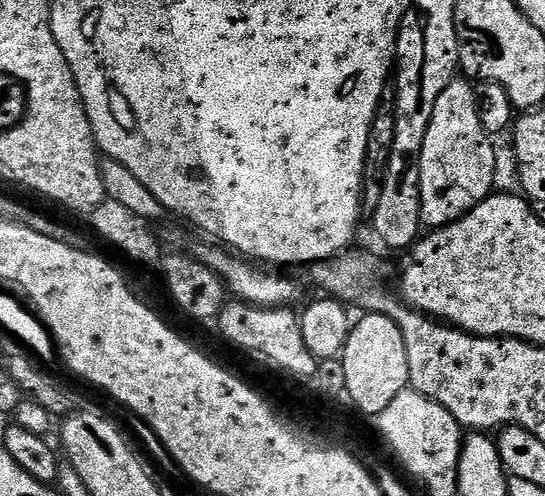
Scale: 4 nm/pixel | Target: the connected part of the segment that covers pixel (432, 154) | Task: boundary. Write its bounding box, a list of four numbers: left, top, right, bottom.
[418,78,496,228]

